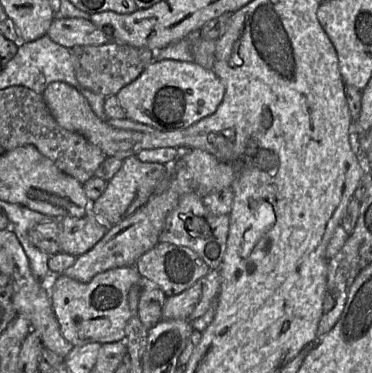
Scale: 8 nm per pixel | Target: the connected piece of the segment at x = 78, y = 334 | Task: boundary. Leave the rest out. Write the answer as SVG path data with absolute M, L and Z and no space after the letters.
M135 266L106 270L82 283L66 275L51 279L51 303L62 336L73 346L88 343L125 341L126 325L131 316L128 293L133 285L143 281Z

